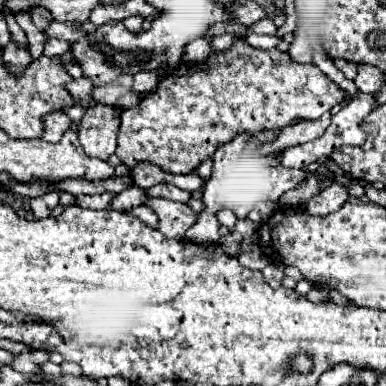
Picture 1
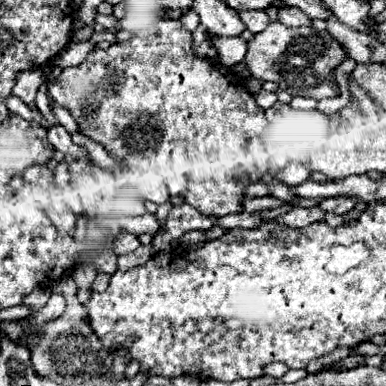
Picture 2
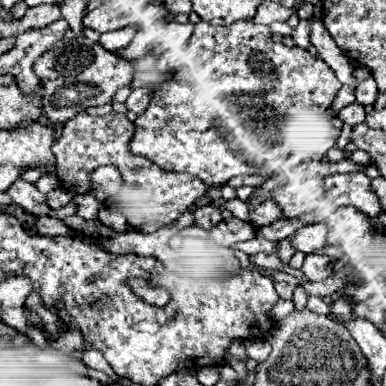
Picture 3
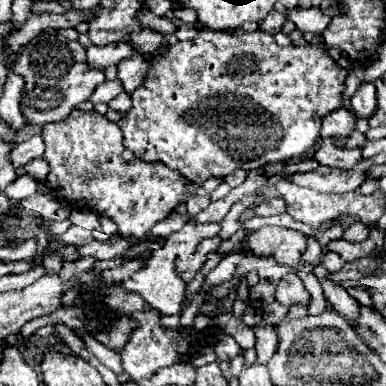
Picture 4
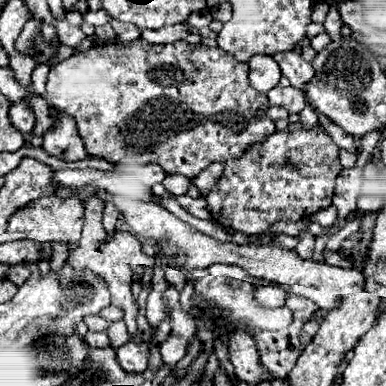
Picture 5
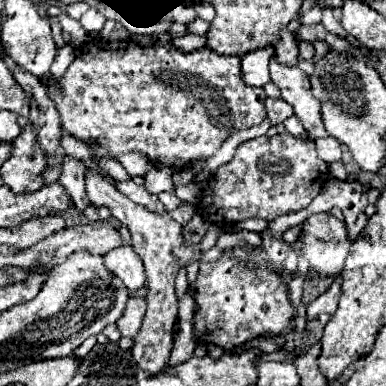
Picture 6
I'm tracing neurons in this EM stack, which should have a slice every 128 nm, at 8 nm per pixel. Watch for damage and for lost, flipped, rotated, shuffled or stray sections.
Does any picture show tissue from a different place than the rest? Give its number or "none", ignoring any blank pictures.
none

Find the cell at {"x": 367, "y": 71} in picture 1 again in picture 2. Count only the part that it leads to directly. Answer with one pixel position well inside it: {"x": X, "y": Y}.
{"x": 26, "y": 83}

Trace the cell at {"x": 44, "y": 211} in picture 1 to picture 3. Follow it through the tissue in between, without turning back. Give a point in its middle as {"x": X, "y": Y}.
{"x": 28, "y": 196}

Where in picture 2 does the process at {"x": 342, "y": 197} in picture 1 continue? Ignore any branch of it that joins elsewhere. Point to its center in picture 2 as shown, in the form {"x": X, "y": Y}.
{"x": 62, "y": 219}

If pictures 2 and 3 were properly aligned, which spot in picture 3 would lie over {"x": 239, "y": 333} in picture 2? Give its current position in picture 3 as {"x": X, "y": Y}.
{"x": 143, "y": 336}

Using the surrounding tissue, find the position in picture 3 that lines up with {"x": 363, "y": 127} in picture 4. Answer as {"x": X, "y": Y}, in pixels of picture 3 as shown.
{"x": 367, "y": 124}

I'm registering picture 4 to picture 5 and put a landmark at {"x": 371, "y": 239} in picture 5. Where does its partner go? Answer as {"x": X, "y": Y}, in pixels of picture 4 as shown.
{"x": 35, "y": 240}

